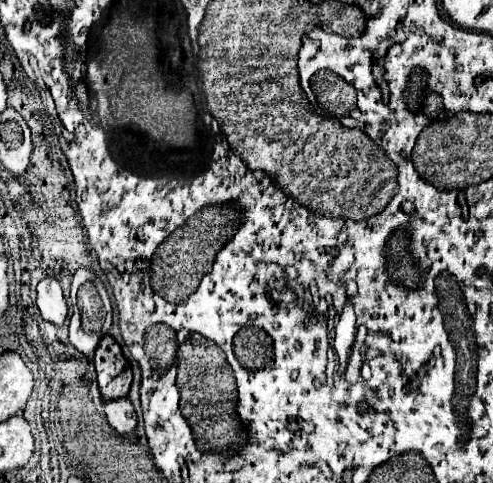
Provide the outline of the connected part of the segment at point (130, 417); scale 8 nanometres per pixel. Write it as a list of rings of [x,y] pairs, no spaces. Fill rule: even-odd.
[[[127,397],[105,403],[105,415],[107,415],[109,425],[111,425],[119,435],[131,433],[131,431],[135,429],[135,425],[137,425],[137,415],[135,415],[133,405],[131,405],[131,401],[129,401]]]

